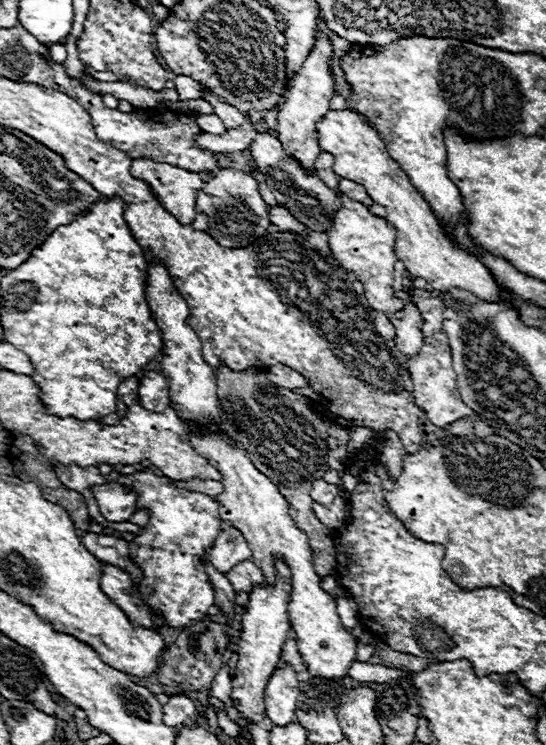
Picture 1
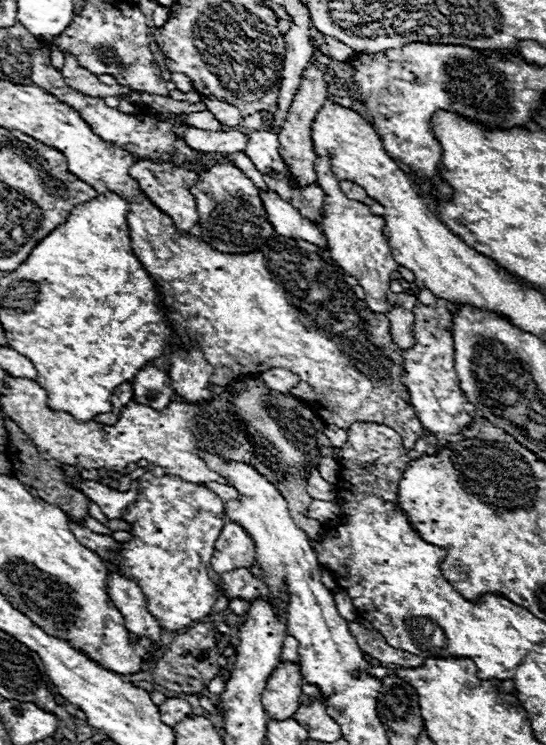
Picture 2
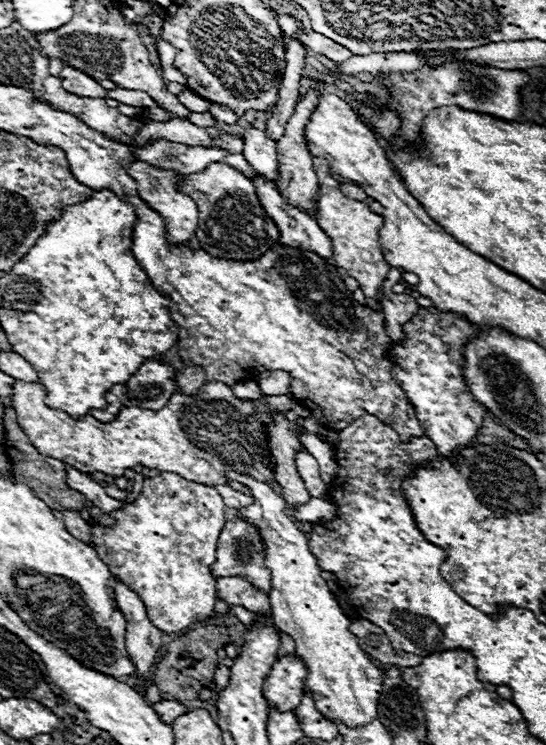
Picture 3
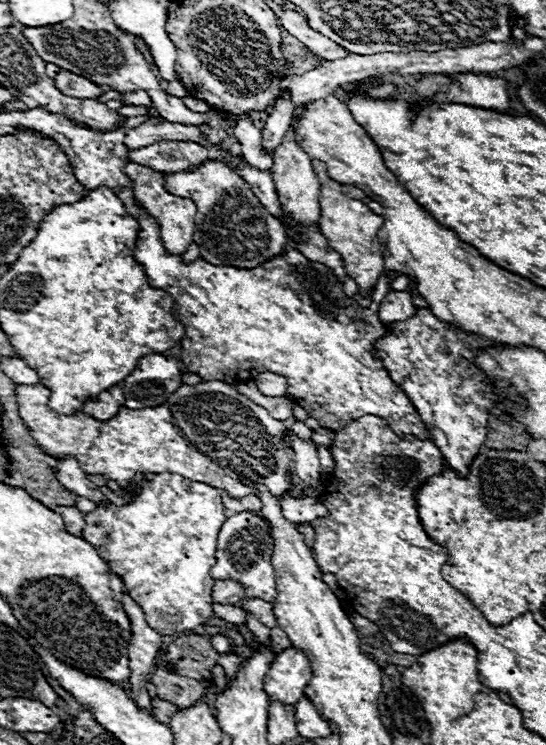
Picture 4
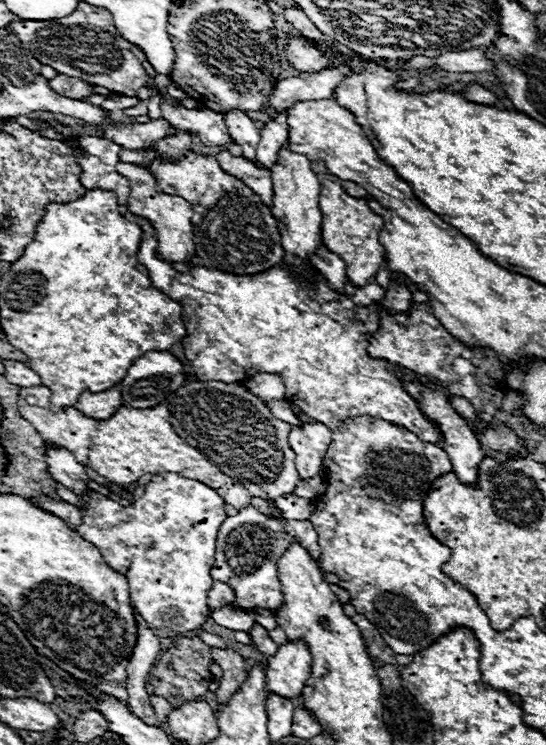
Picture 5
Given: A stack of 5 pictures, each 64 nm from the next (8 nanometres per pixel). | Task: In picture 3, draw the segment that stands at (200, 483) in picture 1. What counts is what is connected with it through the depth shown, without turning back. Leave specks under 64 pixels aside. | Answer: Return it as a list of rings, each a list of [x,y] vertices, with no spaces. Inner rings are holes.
[[[216,486],[216,488],[218,488],[218,492],[220,492],[220,496],[224,498],[226,508],[236,510],[236,508],[248,508],[248,504],[254,504],[254,498],[252,498],[250,494],[236,492],[236,490],[228,488],[228,486]]]

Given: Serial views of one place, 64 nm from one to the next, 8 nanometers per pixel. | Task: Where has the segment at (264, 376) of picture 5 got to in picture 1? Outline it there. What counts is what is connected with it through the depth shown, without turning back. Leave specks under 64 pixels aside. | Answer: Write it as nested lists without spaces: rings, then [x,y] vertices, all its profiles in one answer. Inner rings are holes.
[[[276,364],[276,366],[270,366],[266,370],[266,376],[272,384],[280,386],[280,388],[288,388],[288,390],[294,390],[294,388],[300,388],[300,386],[306,386],[308,382],[304,380],[302,374],[298,374],[296,370],[284,366],[284,364]]]

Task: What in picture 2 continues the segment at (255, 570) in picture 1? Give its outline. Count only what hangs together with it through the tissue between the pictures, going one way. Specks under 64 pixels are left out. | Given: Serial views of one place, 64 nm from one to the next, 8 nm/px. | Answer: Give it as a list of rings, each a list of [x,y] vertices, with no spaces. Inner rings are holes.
[[[238,568],[234,572],[222,574],[220,584],[224,584],[222,592],[228,600],[242,598],[246,602],[252,602],[252,600],[256,600],[256,596],[270,596],[270,588],[264,582],[260,582],[258,578],[254,578],[250,574],[250,570],[246,570],[246,568]]]

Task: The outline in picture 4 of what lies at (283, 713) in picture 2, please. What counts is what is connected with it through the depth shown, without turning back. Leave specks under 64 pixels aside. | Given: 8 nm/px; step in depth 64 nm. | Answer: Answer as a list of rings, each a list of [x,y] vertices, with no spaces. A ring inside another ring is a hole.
[[[286,648],[274,656],[264,690],[270,700],[282,704],[296,704],[304,696],[304,688],[310,680],[310,662],[306,652],[298,648]]]

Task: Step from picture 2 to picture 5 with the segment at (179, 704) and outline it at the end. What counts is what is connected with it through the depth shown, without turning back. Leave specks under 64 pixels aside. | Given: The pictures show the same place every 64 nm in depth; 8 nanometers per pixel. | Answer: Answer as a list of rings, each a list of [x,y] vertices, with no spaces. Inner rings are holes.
[[[152,694],[152,696],[150,696],[150,704],[152,704],[152,708],[154,708],[156,716],[164,722],[164,720],[166,720],[166,716],[168,716],[168,712],[172,710],[172,704],[170,704],[166,698],[156,696],[156,694]]]

